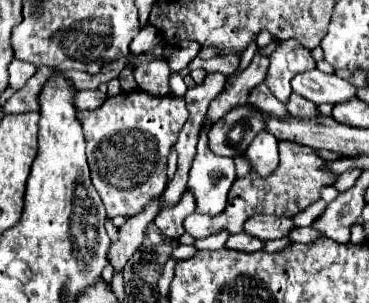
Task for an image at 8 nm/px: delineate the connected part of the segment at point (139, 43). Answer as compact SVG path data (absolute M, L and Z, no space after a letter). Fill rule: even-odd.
M151 25L144 27L138 35L132 40L129 50L131 53L138 55L152 51L159 43L160 33Z

